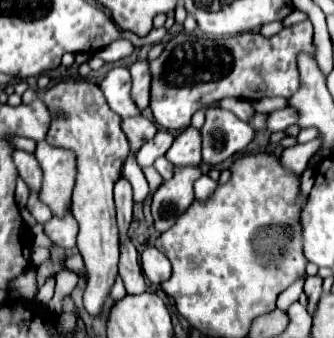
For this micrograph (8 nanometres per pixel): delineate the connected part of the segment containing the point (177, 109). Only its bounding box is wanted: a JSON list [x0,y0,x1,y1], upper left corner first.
[148,20,312,130]

